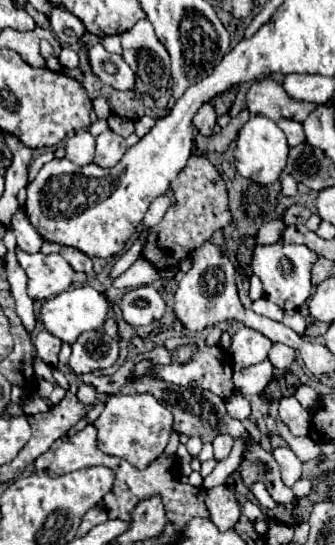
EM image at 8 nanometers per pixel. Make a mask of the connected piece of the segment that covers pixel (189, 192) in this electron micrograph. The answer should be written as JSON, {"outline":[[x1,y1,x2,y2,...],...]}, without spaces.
{"outline":[[192,153,188,165,172,181,172,189,186,189,184,201,176,199,176,203,166,211,164,219,156,227,148,229,146,243,142,247,142,257,150,261,158,271,168,269,172,265,174,267,180,265,194,249,198,249,204,241,208,241,218,229,224,229,232,223,226,185,206,155]]}

